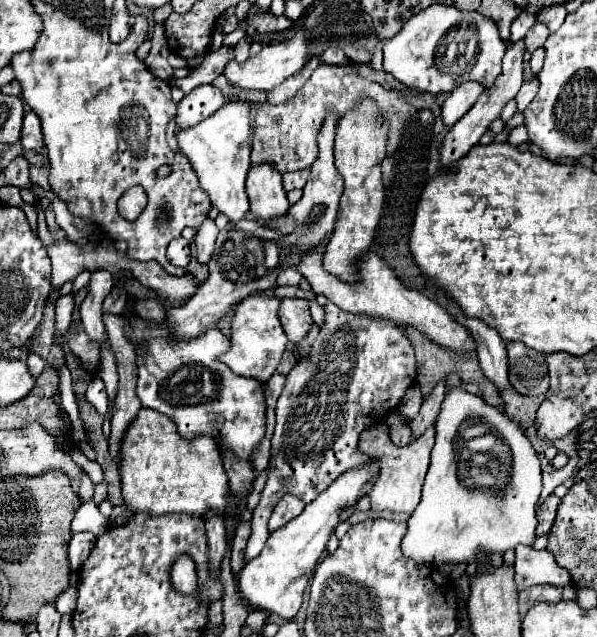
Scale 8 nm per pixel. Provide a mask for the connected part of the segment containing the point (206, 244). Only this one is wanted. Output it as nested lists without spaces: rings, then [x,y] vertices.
[[[207,218],[199,230],[197,230],[197,236],[195,236],[195,242],[197,242],[197,260],[201,264],[207,264],[211,254],[213,254],[213,246],[215,246],[215,240],[217,240],[217,226],[211,218]]]

